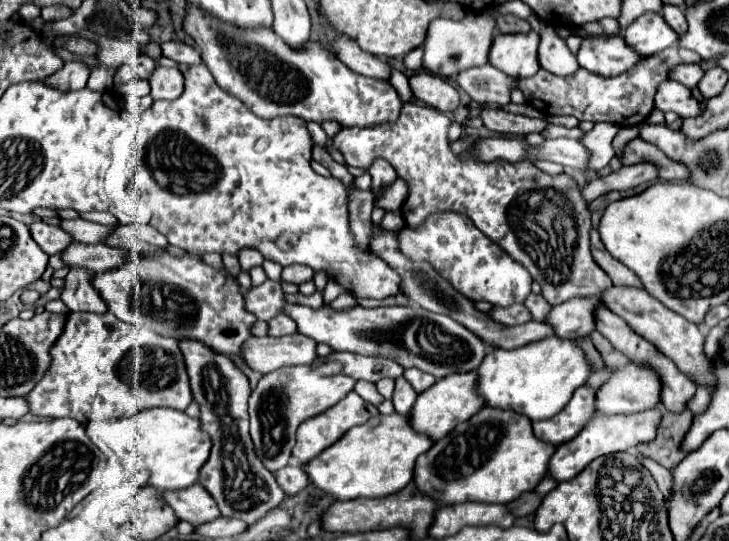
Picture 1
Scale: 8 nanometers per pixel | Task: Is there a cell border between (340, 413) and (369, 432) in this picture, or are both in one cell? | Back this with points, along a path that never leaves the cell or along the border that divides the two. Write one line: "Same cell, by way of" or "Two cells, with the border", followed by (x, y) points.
Two cells, with the border (301, 465), (306, 464), (315, 456), (323, 453), (325, 448), (337, 442), (351, 428), (365, 424), (372, 417), (380, 415)

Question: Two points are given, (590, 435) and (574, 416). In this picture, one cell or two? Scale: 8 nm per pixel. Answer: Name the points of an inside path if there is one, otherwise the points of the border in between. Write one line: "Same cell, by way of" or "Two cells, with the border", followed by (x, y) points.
Two cells, with the border (556, 447), (577, 436), (587, 425), (587, 422), (597, 414)

